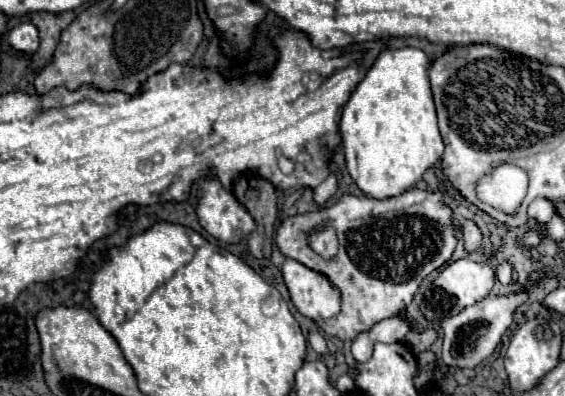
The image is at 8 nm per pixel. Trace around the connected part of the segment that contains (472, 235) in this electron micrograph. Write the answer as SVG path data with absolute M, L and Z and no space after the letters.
M469 219L463 221L463 223L459 225L459 229L461 229L465 253L467 253L467 255L469 255L469 253L479 253L481 247L483 247L483 233L481 233L481 229L479 229L473 221L469 221Z

